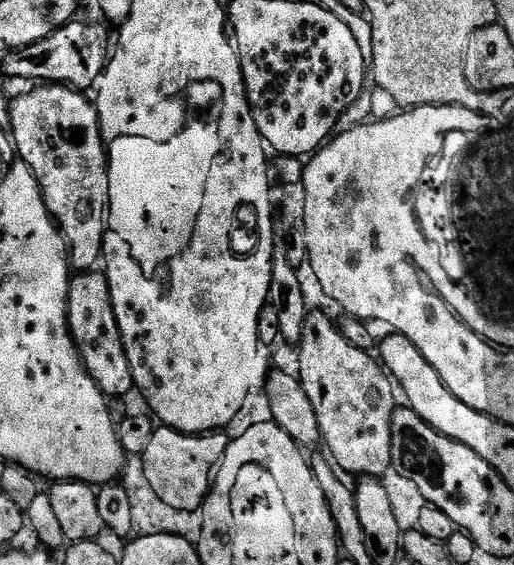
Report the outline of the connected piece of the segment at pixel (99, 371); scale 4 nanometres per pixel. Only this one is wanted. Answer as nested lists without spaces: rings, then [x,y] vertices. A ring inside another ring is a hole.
[[[102,270],[72,274],[67,298],[67,324],[85,369],[91,374],[95,384],[103,390],[104,395],[108,397],[130,396],[135,382],[133,373],[129,369],[129,357],[125,357],[125,345],[121,341],[117,313],[113,313],[109,281]]]

